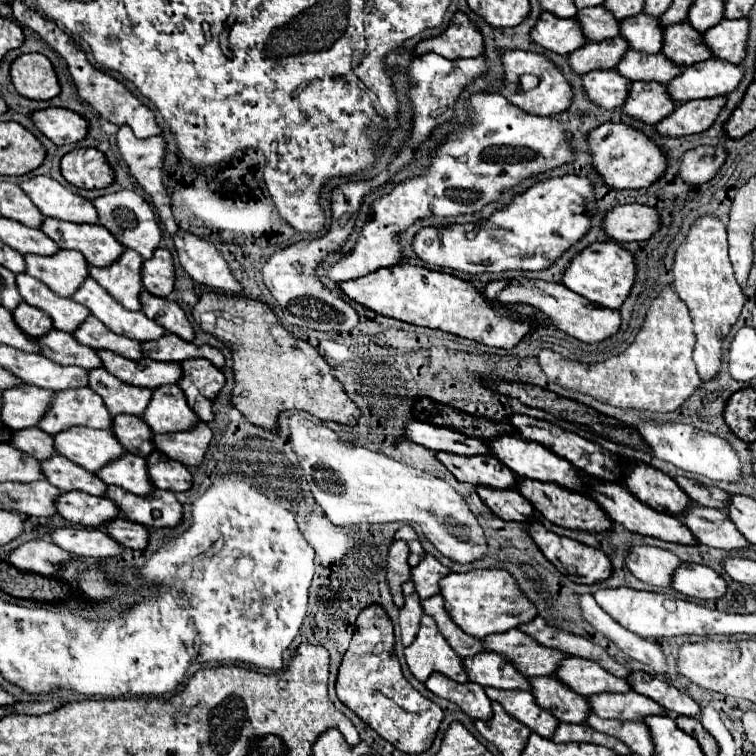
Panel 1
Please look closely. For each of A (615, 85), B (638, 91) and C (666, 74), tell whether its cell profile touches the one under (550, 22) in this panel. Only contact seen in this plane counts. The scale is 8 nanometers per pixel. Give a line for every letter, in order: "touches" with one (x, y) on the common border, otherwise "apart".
A: apart
B: apart
C: apart

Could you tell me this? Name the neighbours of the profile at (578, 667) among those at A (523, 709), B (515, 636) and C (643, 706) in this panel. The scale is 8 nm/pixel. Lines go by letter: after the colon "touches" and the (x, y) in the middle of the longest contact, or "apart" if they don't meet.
A: apart
B: touches (557, 664)
C: touches (607, 692)

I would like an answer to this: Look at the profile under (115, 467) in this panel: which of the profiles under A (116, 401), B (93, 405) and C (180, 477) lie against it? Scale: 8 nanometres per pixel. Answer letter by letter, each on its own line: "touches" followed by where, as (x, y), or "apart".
A: apart
B: apart
C: touches (149, 473)

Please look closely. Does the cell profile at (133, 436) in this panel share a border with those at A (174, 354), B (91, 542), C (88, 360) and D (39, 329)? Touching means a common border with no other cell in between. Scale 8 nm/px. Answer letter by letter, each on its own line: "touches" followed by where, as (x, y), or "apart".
A: apart
B: apart
C: apart
D: apart

